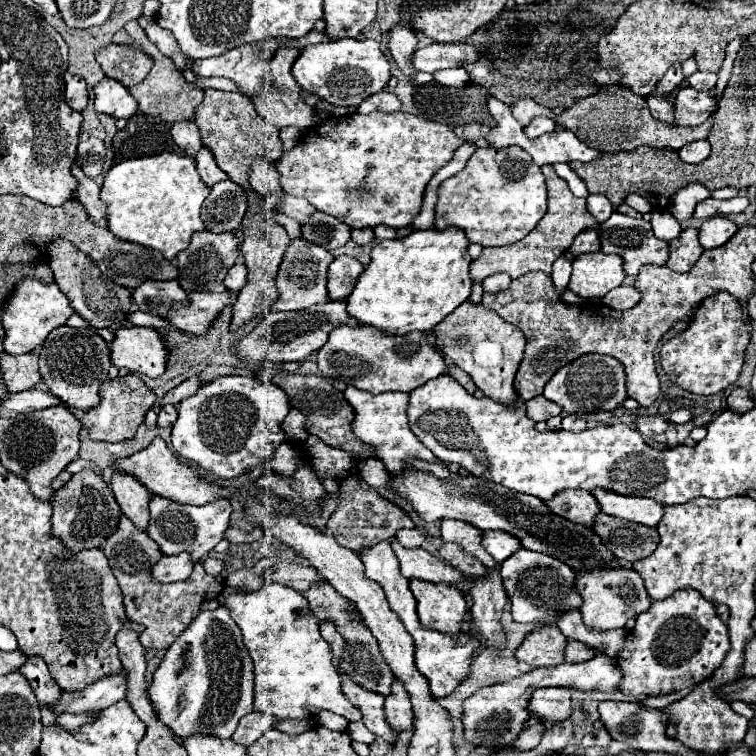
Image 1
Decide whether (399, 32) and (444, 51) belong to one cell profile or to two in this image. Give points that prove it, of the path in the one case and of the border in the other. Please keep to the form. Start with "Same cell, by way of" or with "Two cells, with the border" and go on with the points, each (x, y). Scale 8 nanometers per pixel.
Two cells, with the border (417, 50), (412, 60), (417, 71)

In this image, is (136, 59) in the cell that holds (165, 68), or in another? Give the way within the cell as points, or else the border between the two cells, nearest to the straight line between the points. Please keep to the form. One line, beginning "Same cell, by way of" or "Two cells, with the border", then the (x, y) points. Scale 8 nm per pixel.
Two cells, with the border (129, 89), (132, 86), (136, 86), (136, 84), (140, 84), (150, 73), (153, 66), (153, 60), (147, 54), (144, 54), (144, 51), (138, 46)

